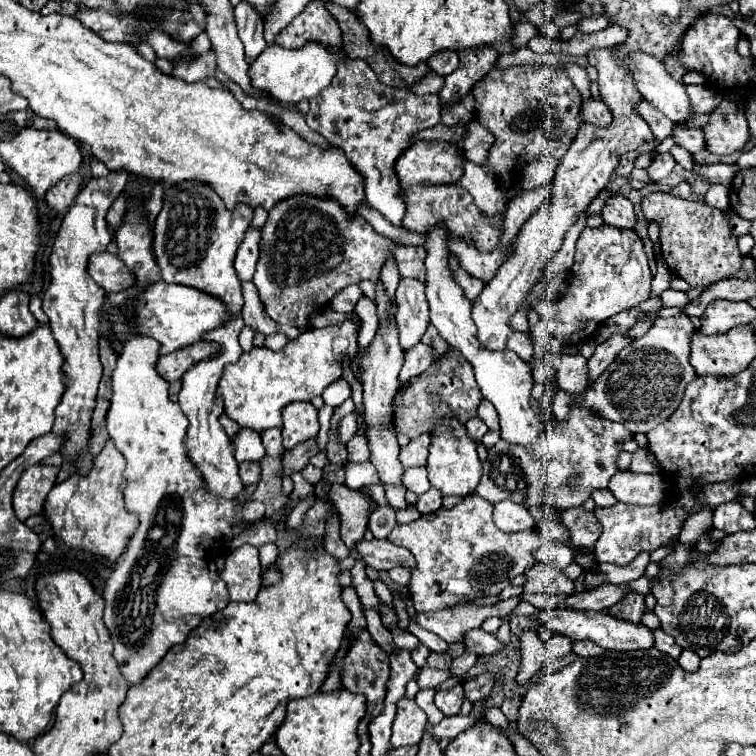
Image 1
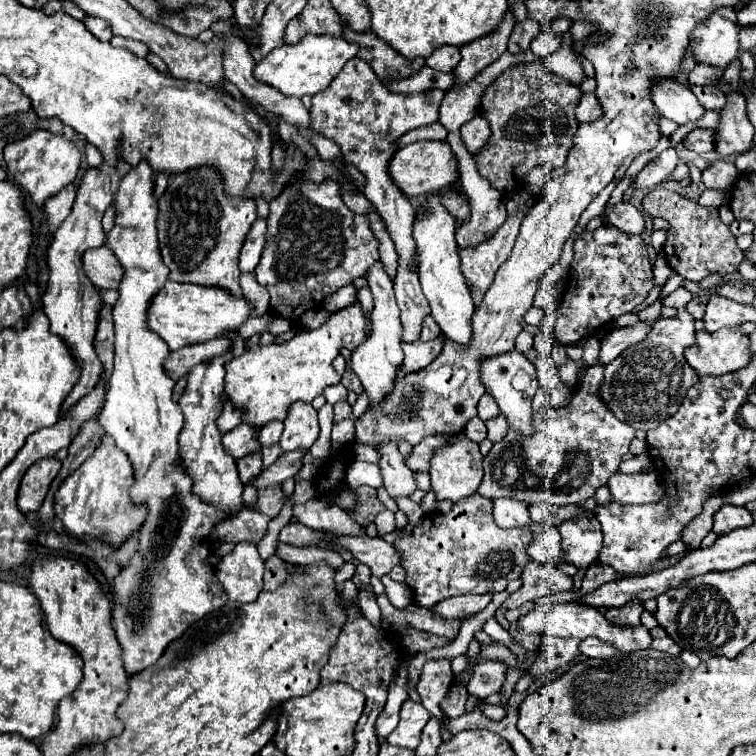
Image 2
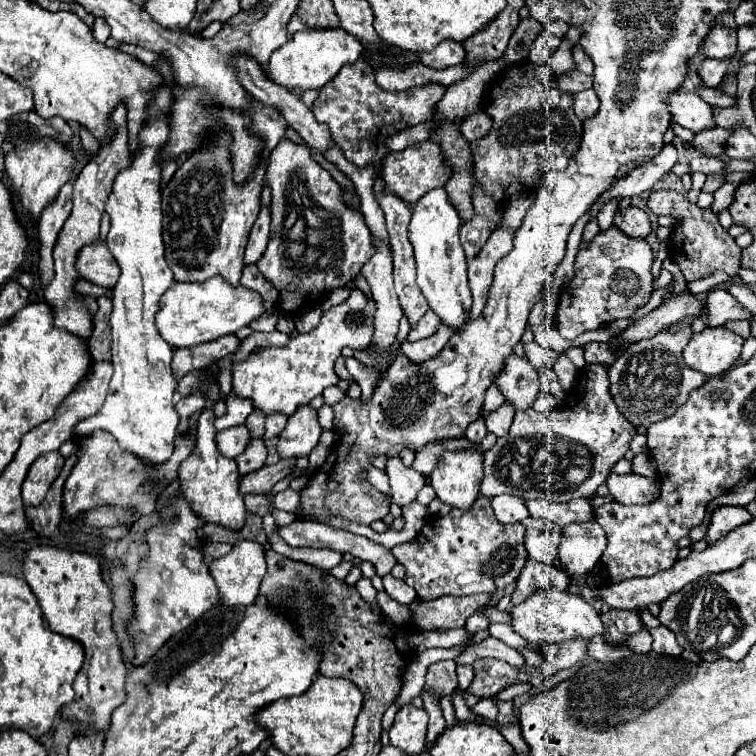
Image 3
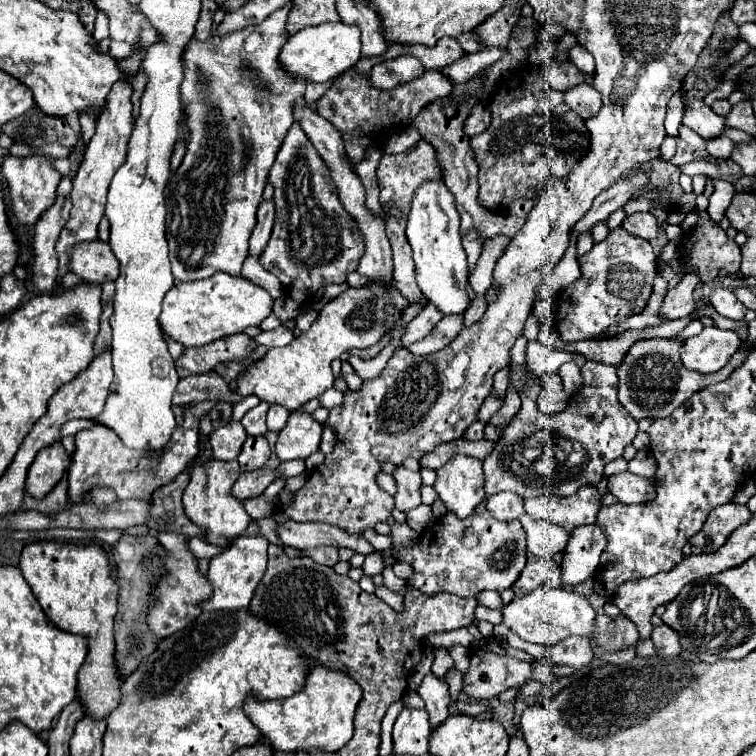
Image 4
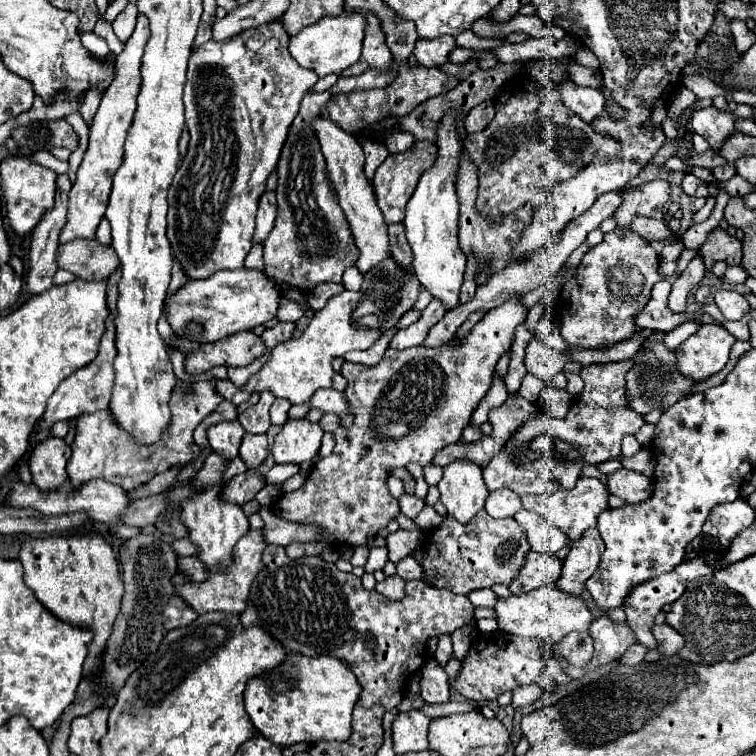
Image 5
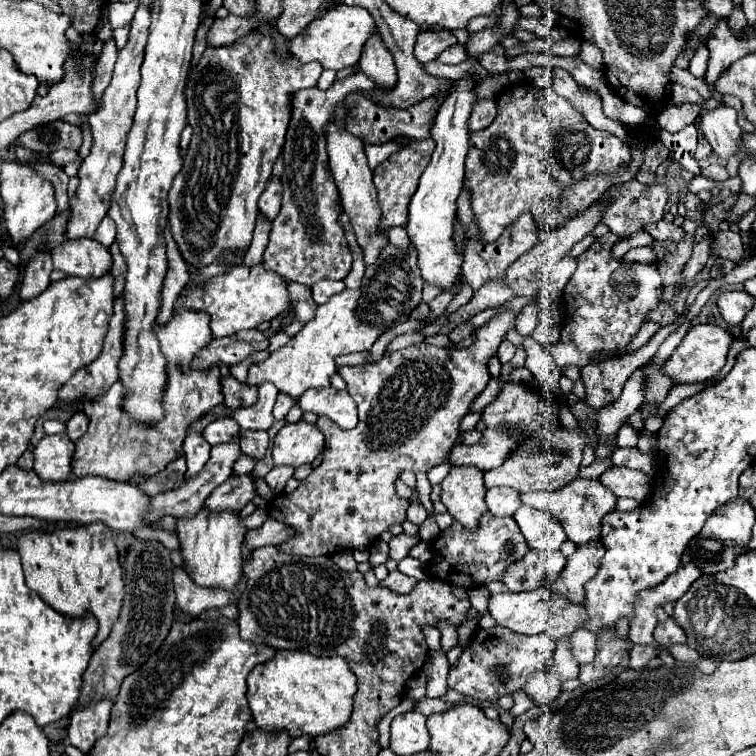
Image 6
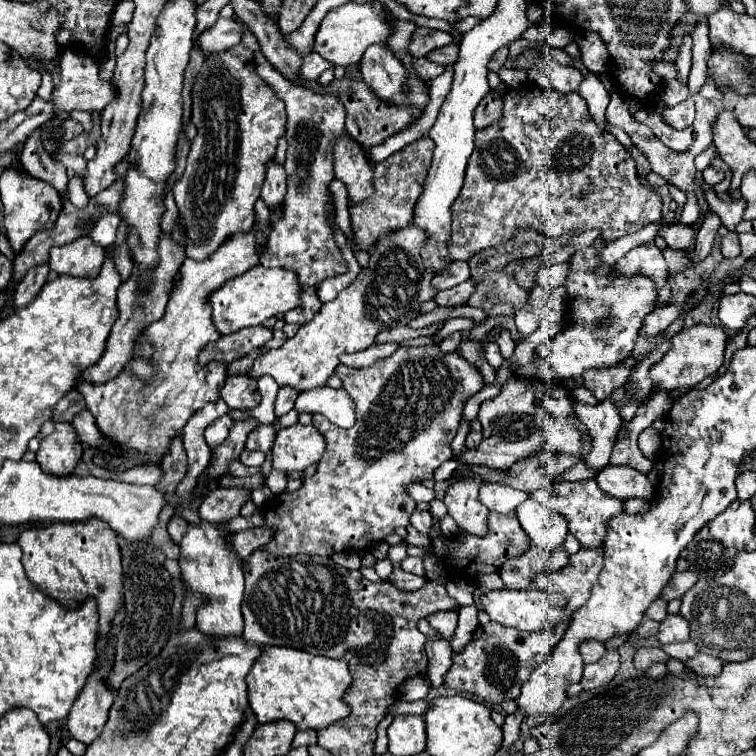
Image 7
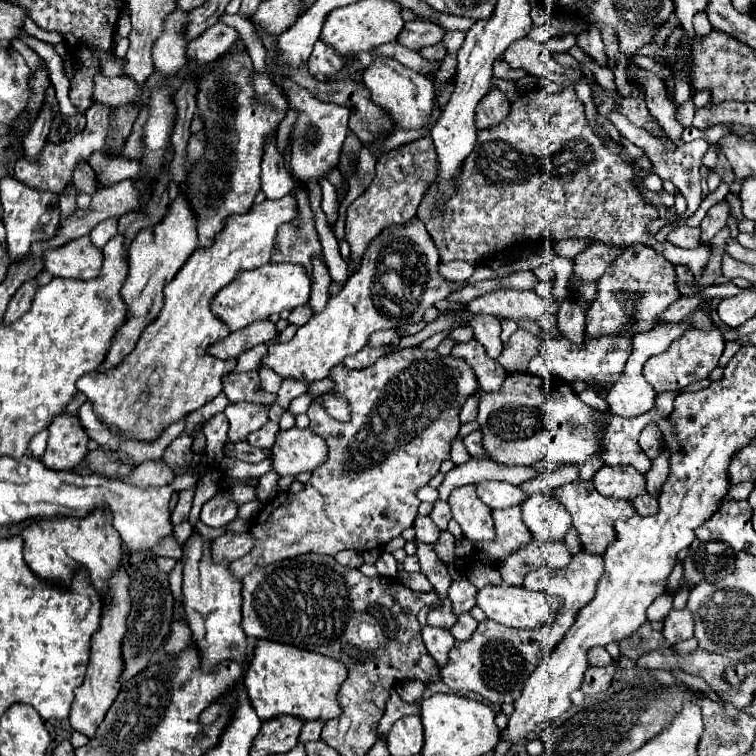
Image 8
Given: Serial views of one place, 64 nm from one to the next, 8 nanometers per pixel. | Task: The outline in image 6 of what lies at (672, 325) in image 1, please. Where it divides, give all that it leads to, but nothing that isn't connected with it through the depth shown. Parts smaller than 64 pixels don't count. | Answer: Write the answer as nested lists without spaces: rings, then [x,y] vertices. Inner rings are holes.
[[[652,366],[646,370],[648,374],[648,386],[646,386],[646,404],[652,402],[664,402],[668,390],[672,388],[672,382],[668,382],[668,378],[664,378],[664,374],[660,374],[660,366]]]

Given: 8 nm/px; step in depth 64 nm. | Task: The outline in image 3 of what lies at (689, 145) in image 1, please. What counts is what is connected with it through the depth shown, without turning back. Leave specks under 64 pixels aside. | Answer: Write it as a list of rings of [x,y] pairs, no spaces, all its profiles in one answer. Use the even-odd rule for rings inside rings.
[[[712,128],[704,130],[704,134],[696,134],[694,148],[704,156],[724,156],[724,144],[732,132],[728,128]]]

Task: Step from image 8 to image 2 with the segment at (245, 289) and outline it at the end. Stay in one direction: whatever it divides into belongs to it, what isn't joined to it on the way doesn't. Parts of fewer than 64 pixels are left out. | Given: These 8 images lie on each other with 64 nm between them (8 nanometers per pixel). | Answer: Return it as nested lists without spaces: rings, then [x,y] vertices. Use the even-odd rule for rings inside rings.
[[[168,280],[164,290],[156,294],[152,306],[148,310],[148,326],[154,330],[174,352],[178,348],[200,344],[220,334],[238,330],[254,312],[254,306],[244,296],[234,296],[220,286],[192,286],[192,284],[178,284]]]

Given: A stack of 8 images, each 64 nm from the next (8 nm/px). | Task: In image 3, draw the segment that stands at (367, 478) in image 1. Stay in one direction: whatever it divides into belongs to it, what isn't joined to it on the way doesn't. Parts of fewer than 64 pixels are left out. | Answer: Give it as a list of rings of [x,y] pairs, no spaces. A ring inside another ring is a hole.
[[[368,468],[366,472],[366,478],[370,480],[370,484],[374,488],[378,488],[380,492],[388,494],[390,492],[390,484],[388,484],[388,474],[384,470],[378,470],[378,468]]]

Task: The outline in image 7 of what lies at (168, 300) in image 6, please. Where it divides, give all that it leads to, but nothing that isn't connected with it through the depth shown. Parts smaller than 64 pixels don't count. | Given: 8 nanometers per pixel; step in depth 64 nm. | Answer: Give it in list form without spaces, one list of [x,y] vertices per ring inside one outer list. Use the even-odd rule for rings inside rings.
[[[167,193],[164,198],[165,212],[161,219],[162,232],[170,233],[174,230],[176,218],[178,216],[178,209],[172,193]]]

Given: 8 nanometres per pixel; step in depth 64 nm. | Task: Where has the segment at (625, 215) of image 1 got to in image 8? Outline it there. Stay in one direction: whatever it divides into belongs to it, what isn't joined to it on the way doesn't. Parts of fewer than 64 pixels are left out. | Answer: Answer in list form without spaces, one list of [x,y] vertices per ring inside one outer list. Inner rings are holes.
[[[678,226],[666,236],[666,240],[680,248],[698,248],[700,246],[700,228]]]

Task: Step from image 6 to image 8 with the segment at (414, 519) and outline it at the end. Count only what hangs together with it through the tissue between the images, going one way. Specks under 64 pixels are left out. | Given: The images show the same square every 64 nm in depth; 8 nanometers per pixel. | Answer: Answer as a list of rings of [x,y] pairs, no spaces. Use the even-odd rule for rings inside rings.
[[[416,516],[414,530],[416,530],[416,542],[430,544],[430,546],[436,546],[438,544],[440,530],[436,528],[436,524],[428,516]]]

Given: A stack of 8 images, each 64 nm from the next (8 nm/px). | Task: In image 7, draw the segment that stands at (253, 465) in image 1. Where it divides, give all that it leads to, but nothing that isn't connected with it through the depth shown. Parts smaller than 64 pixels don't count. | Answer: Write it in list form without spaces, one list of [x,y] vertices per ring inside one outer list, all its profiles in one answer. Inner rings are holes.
[[[262,424],[262,426],[258,426],[258,428],[254,430],[252,436],[248,436],[246,448],[250,448],[250,450],[260,450],[260,452],[266,454],[266,452],[270,452],[270,448],[272,448],[274,436],[276,436],[274,424]]]

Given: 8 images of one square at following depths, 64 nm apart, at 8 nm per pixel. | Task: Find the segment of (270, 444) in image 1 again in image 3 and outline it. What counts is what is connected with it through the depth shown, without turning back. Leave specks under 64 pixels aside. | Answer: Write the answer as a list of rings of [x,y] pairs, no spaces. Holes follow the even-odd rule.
[[[278,412],[268,414],[268,416],[266,416],[266,434],[264,434],[264,438],[278,436],[278,434],[284,430],[286,420],[288,420],[288,416],[284,416],[284,414],[278,414]]]

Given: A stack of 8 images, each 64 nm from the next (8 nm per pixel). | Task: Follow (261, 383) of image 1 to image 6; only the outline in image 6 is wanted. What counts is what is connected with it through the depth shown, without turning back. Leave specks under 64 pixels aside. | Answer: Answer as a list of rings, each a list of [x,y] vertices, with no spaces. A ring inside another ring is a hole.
[[[386,244],[378,256],[378,260],[366,268],[362,286],[358,290],[344,290],[342,294],[332,296],[326,304],[318,306],[316,316],[282,348],[270,352],[270,356],[260,362],[252,364],[248,370],[248,384],[260,384],[264,380],[270,380],[280,392],[290,394],[294,400],[298,400],[308,388],[322,388],[330,386],[330,376],[336,372],[336,362],[334,358],[340,354],[350,354],[358,350],[370,350],[372,344],[380,334],[390,330],[392,326],[398,326],[410,318],[410,312],[420,304],[422,300],[422,288],[424,288],[424,278],[418,268],[418,256],[414,244],[408,246],[408,250],[400,250],[398,246]]]

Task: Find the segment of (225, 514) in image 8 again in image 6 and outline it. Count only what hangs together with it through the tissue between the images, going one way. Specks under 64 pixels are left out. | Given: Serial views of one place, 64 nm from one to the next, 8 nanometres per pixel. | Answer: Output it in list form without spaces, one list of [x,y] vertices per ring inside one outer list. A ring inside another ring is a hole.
[[[248,474],[244,476],[232,476],[228,482],[220,484],[212,494],[206,498],[204,506],[208,512],[240,512],[246,502],[254,498],[256,490],[252,484],[252,478]]]

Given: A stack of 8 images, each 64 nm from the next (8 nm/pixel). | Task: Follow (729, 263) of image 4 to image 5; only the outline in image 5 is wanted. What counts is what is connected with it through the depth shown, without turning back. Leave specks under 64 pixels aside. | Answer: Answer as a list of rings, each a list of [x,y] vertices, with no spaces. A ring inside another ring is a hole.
[[[714,228],[708,234],[706,244],[700,248],[700,254],[704,256],[706,268],[710,268],[716,260],[724,260],[724,262],[729,260],[732,265],[740,264],[742,260],[742,241],[730,236],[722,228]]]

